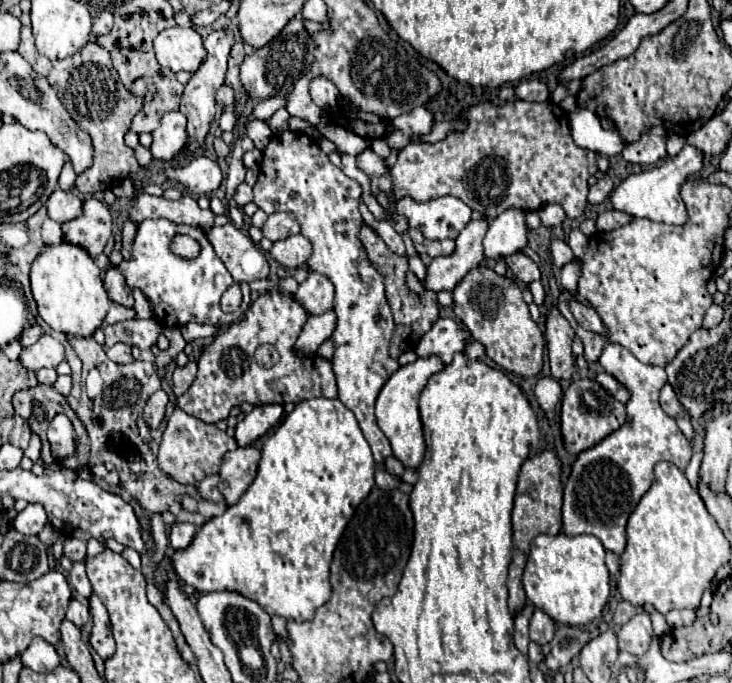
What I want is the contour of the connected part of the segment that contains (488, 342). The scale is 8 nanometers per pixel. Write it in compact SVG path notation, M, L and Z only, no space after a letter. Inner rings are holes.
M480 266L470 270L462 282L452 290L454 314L470 330L472 338L482 342L488 358L492 358L500 368L522 374L536 376L542 370L544 356L544 336L536 322L532 322L528 304L522 300L522 290L512 278L498 276L494 270Z

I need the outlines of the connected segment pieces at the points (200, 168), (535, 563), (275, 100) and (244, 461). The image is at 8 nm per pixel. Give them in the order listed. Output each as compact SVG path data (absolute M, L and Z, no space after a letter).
M198 156L184 168L168 168L164 172L168 178L180 180L192 194L210 194L218 190L224 178L218 162L208 156Z
M536 536L524 568L522 584L528 600L552 620L568 626L582 626L602 616L610 596L610 576L604 564L604 546L596 536Z
M272 96L272 98L266 98L264 102L260 102L252 114L248 116L248 122L254 122L254 120L262 120L262 122L268 122L272 118L272 114L284 106L284 96Z
M254 446L236 448L234 452L226 452L220 466L220 484L218 490L226 498L226 504L232 506L252 484L260 462L260 450Z

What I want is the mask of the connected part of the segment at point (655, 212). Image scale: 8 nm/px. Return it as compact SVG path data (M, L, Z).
M684 144L682 152L674 158L670 158L666 164L662 164L660 168L652 168L640 174L630 174L624 182L620 182L616 186L616 190L612 192L612 206L616 210L622 210L630 216L640 216L640 218L650 218L656 222L666 222L666 224L684 224L686 222L686 206L682 204L680 198L680 186L686 182L688 176L698 174L704 166L702 160L702 152L692 146L692 144Z

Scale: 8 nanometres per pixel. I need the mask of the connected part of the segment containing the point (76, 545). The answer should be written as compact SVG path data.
M68 538L66 544L64 544L64 556L70 558L72 562L84 560L84 556L86 556L86 542L78 540L78 538Z

